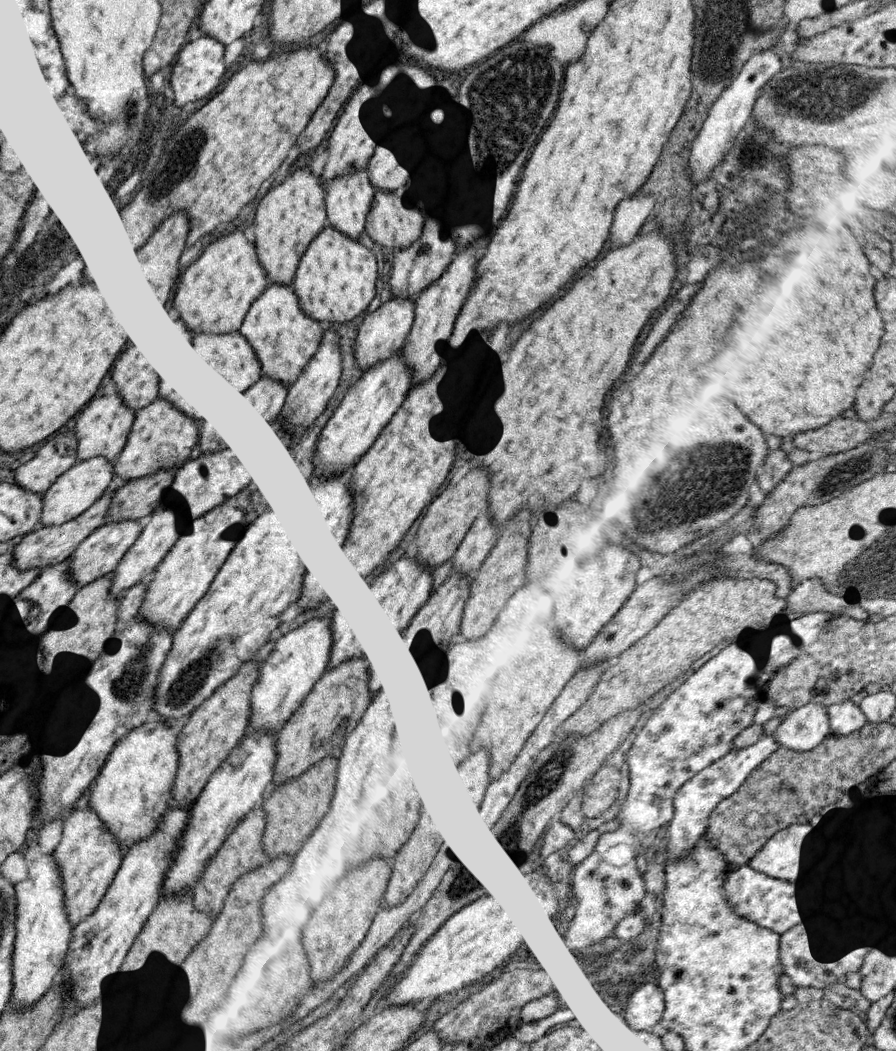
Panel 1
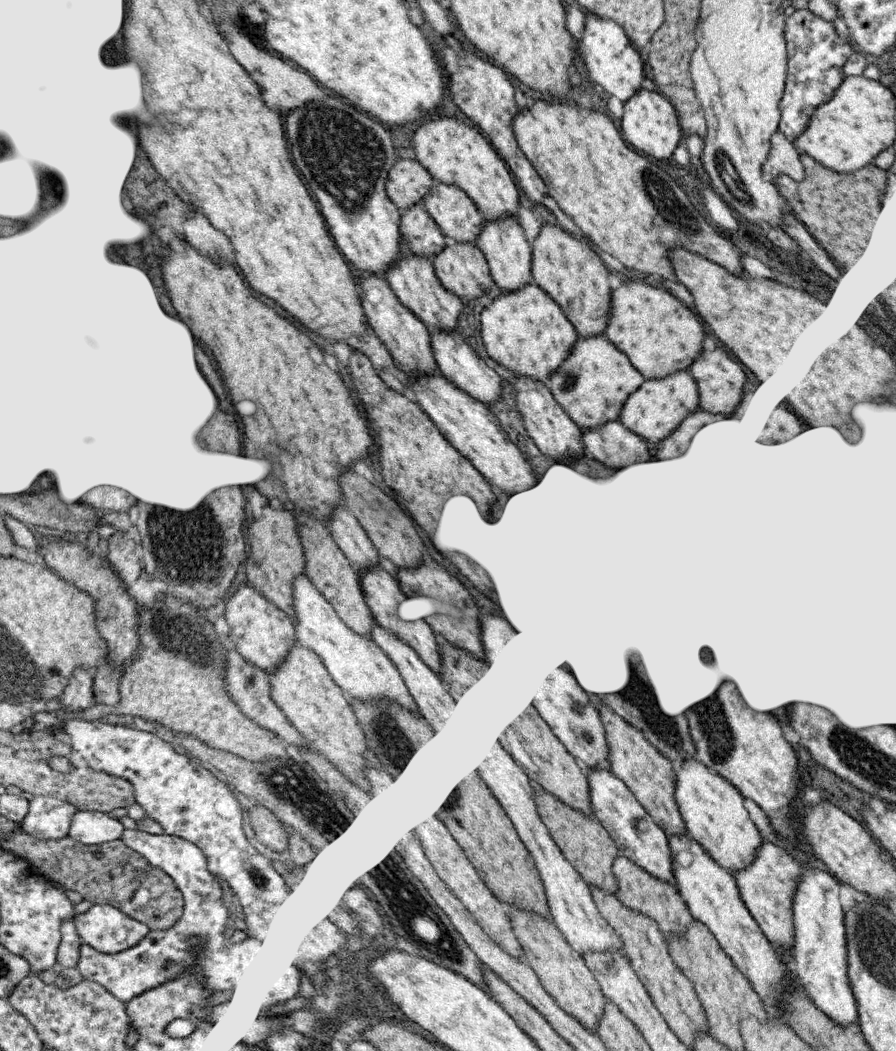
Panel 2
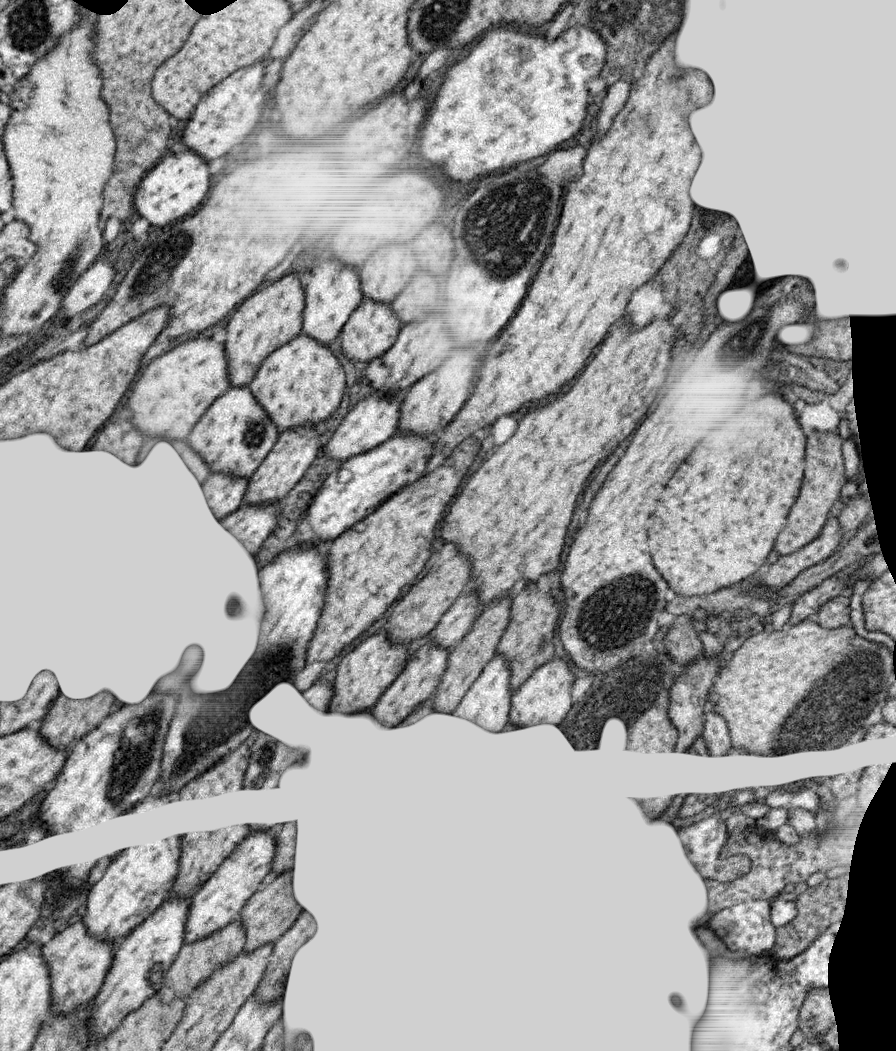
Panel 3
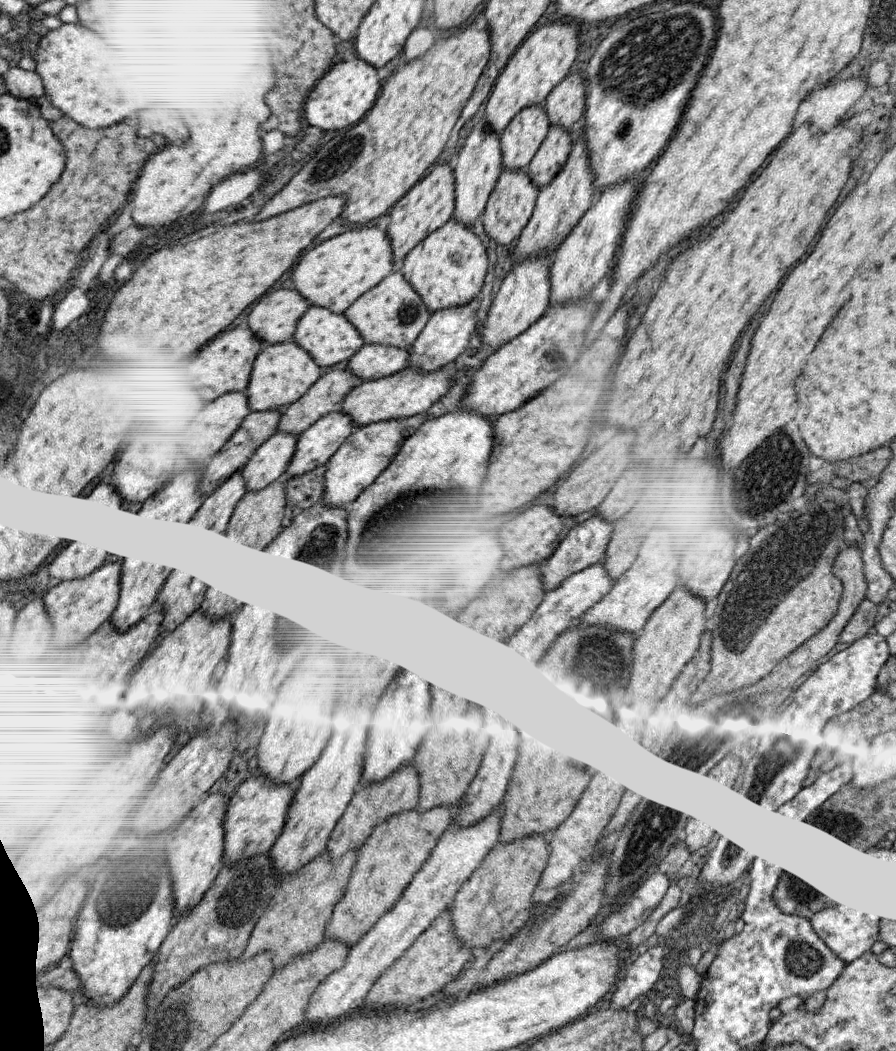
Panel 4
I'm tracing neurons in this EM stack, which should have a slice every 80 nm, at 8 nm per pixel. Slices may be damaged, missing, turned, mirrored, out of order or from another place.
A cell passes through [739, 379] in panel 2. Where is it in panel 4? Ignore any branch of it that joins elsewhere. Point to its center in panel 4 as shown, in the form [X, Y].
[271, 321]

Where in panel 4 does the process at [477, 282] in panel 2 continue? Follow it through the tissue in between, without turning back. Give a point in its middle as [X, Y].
[508, 209]

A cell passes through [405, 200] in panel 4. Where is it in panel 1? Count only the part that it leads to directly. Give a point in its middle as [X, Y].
[286, 221]

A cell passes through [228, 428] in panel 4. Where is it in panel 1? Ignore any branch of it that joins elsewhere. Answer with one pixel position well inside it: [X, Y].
[74, 493]

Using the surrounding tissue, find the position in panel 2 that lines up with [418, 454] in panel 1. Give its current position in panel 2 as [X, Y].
[436, 488]

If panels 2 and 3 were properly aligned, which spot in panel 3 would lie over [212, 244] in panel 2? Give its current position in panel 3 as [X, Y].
[610, 348]

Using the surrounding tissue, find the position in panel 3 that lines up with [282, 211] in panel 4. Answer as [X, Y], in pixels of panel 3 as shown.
[123, 317]

